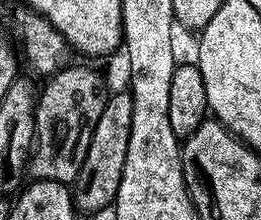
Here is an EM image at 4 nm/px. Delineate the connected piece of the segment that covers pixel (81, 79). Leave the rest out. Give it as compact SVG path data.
M62 67L60 70L52 73L48 77L49 80L43 87L40 89L39 97L37 100L37 134L35 137L35 147L31 152L31 164L33 160L33 176L40 178L42 180L60 180L62 182L71 182L77 177L77 174L81 167L83 166L83 158L87 154L87 150L91 146L91 134L95 130L95 122L99 122L99 114L103 114L103 106L105 105L105 101L107 99L107 91L105 92L105 88L101 85L101 76L97 72L92 72L89 68L65 68Z

